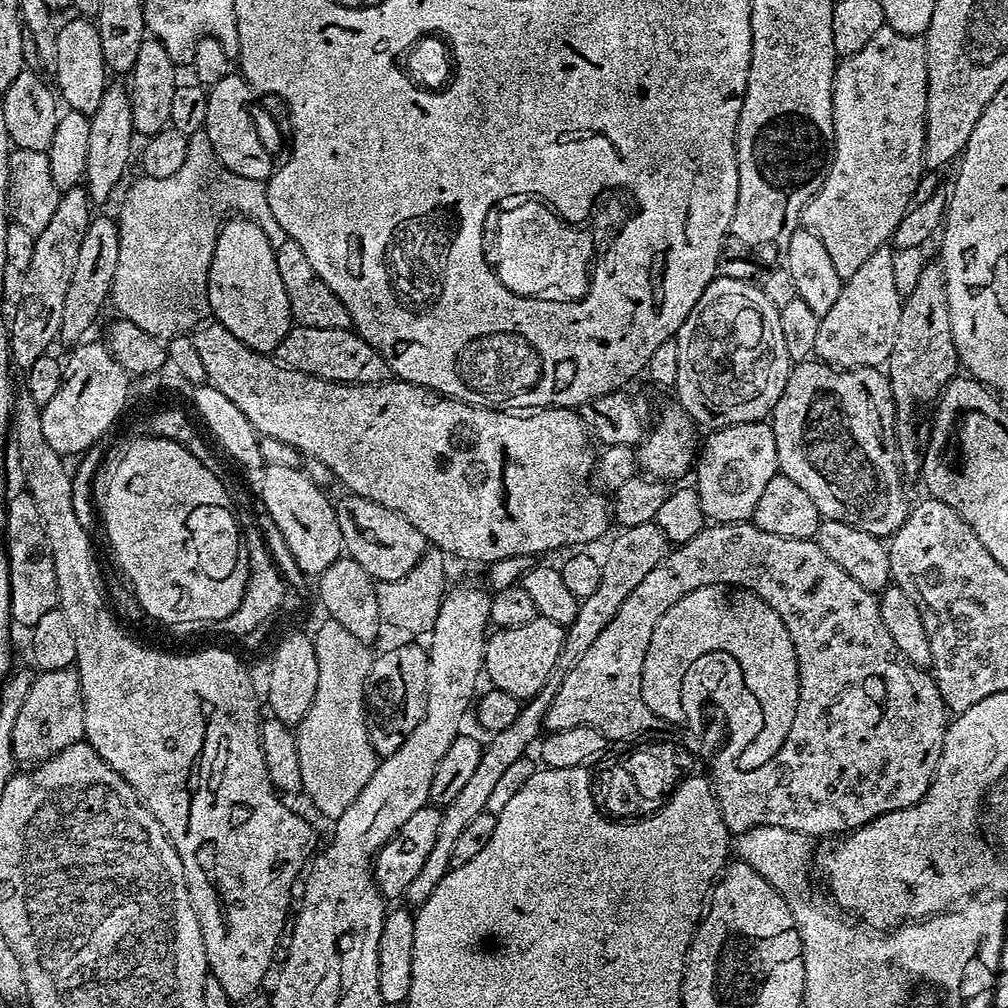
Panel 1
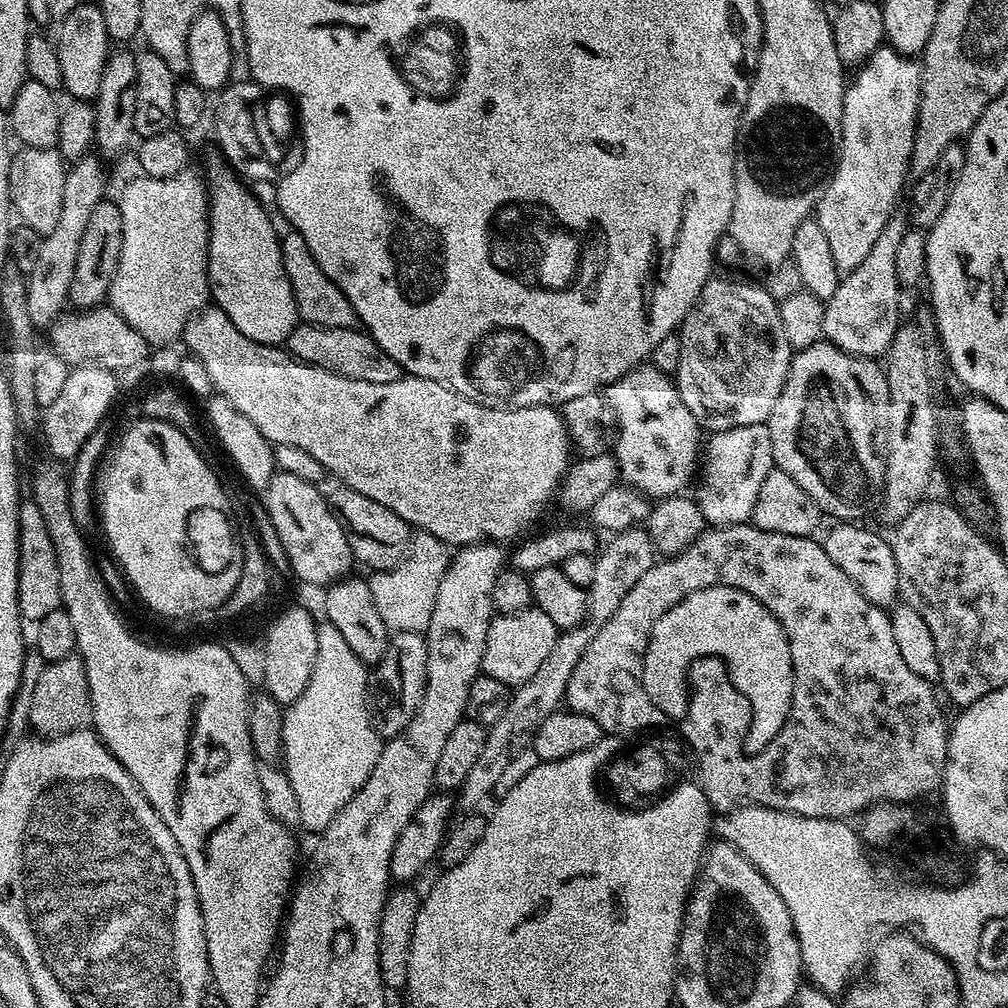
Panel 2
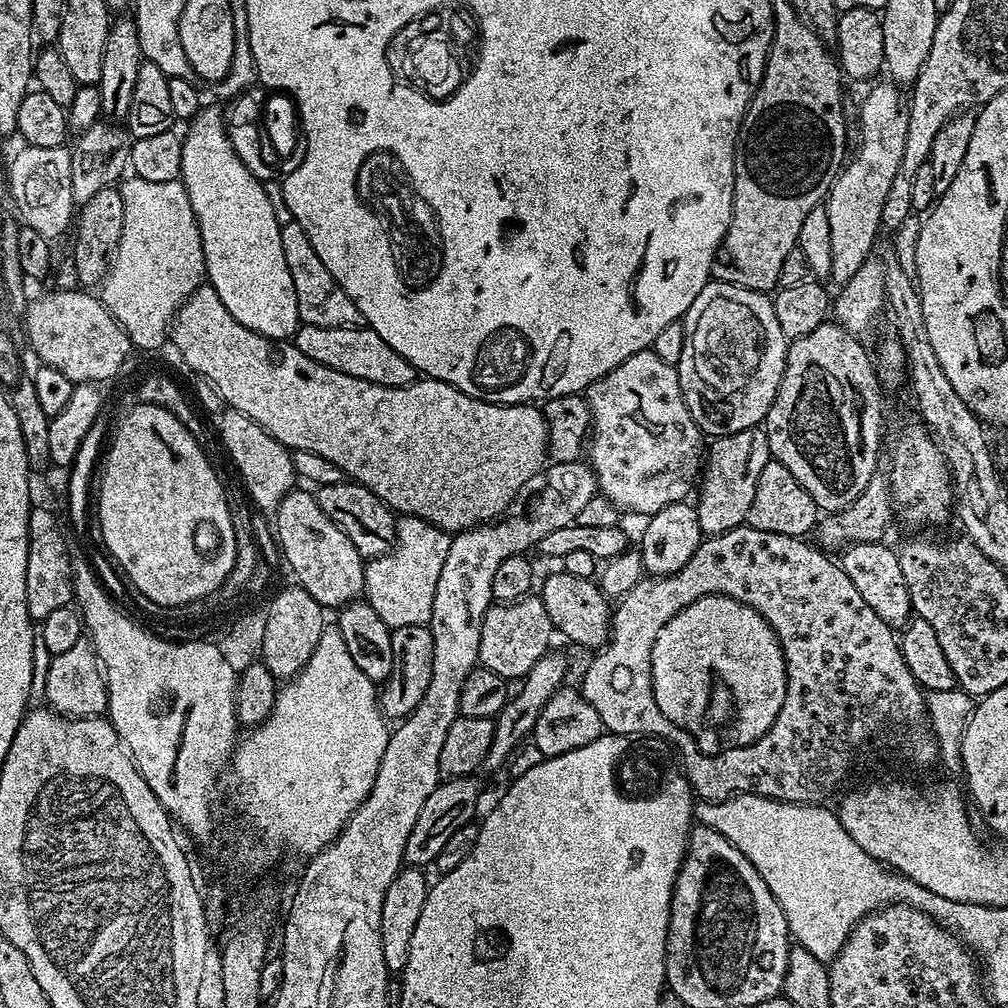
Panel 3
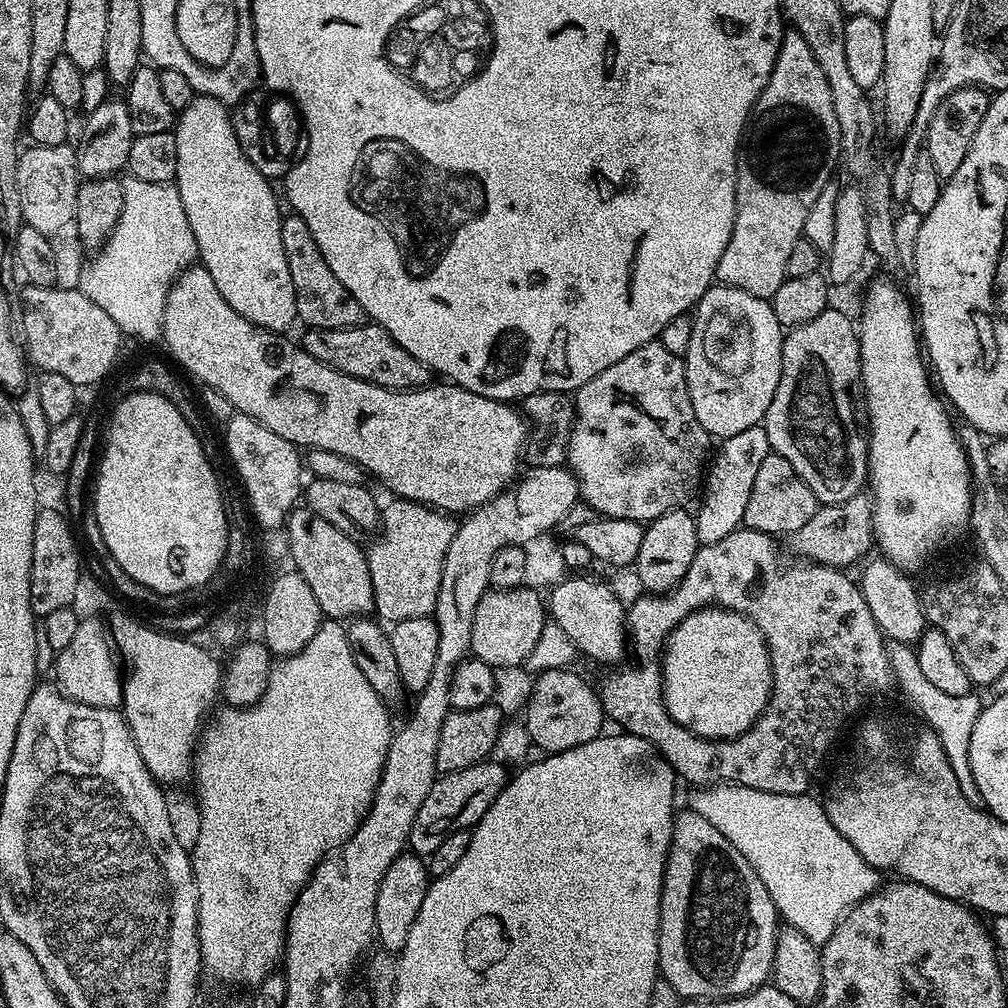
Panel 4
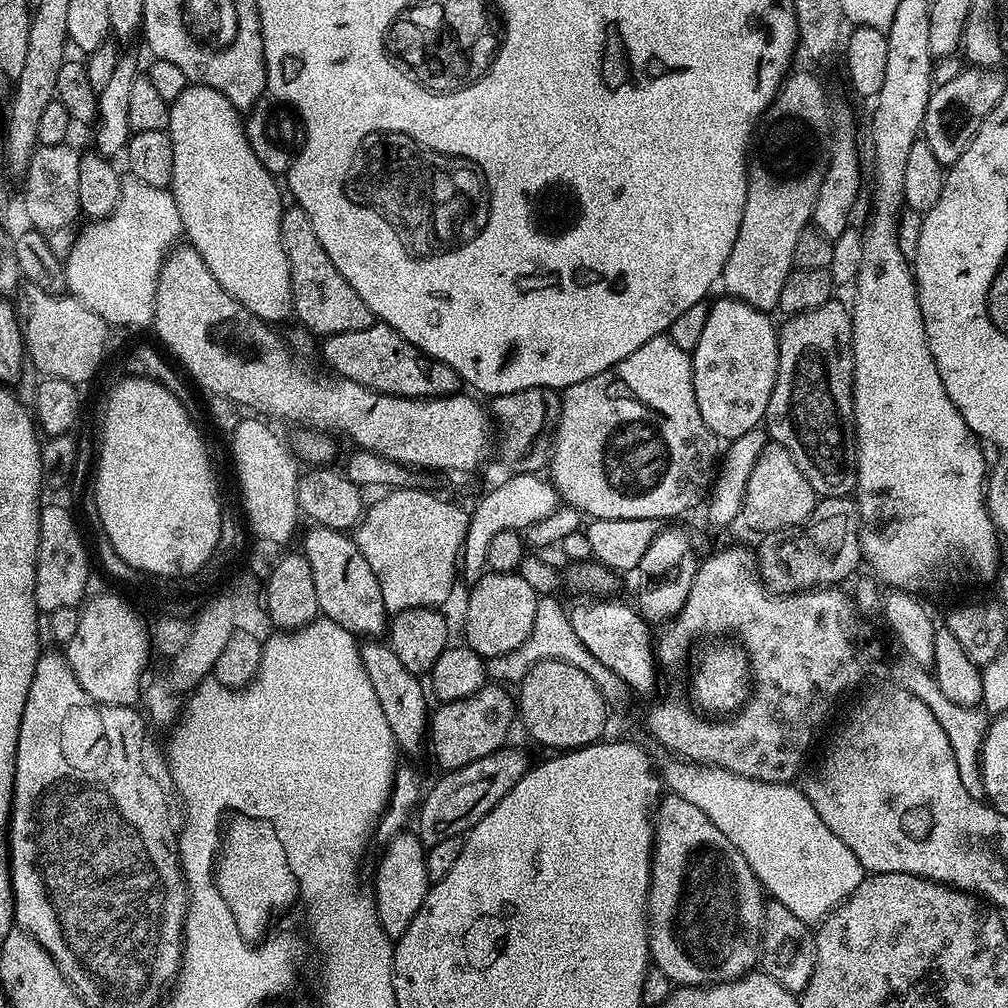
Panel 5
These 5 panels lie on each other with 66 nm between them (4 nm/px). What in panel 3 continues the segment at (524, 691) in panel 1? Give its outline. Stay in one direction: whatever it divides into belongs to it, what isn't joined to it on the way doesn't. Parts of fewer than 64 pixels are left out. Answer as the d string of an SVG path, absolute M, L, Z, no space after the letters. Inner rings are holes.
M529 594L513 604L493 603L482 618L482 642L478 642L479 663L498 674L505 682L516 682L525 676L550 651L548 644L554 637L550 614L542 606L539 595ZM513 680L513 681L512 681Z

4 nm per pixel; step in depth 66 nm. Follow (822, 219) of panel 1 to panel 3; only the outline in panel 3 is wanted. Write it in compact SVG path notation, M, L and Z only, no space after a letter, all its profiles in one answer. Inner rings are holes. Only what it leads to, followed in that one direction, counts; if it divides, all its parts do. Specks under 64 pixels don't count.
M873 83L868 97L861 102L860 145L840 169L826 197L830 218L830 280L836 286L850 282L858 266L873 255L878 244L876 235L882 232L882 202L890 194L890 182L894 182L898 162L902 162L902 150L906 150L906 100L900 97L901 89L895 83L887 83Z

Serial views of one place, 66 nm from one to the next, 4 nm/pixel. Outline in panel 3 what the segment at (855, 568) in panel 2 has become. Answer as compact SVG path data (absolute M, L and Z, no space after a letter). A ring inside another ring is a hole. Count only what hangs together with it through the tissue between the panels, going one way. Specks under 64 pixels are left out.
M862 542L849 544L839 553L838 563L840 569L854 582L858 594L870 605L870 610L882 618L893 630L903 629L904 625L912 619L912 603L910 590L906 586L906 578L902 578L902 566L897 549L887 548L884 542Z

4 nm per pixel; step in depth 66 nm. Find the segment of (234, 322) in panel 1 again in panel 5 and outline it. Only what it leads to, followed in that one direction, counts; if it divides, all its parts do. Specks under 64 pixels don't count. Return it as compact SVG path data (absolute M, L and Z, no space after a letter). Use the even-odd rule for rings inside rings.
M189 83L188 88L182 90L182 94L178 94L178 98L168 109L168 126L166 130L174 142L174 174L172 175L170 191L176 199L178 214L182 218L182 226L184 227L183 235L186 240L188 236L187 243L198 250L198 254L202 258L202 262L206 262L210 274L214 274L214 278L218 278L218 286L222 286L222 290L226 290L226 294L230 294L230 298L237 300L241 306L246 310L250 310L260 320L273 322L272 320L284 320L287 316L291 317L293 311L290 266L286 258L286 250L282 246L282 234L280 233L280 219L285 209L285 205L280 202L281 185L279 183L276 184L277 177L268 172L266 166L262 166L262 162L258 162L258 154L254 154L254 150L250 150L250 142L246 138L246 130L244 129L244 120L241 113L237 112L234 105L218 90L214 90L210 86Z

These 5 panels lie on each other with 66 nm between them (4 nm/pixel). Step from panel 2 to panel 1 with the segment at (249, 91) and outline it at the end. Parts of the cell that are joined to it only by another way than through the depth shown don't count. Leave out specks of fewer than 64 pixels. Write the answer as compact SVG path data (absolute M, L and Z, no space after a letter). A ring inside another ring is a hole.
M229 74L208 88L208 107L204 133L214 146L214 154L234 174L242 178L268 181L281 163L280 128L276 120L259 104L258 93L245 76Z

